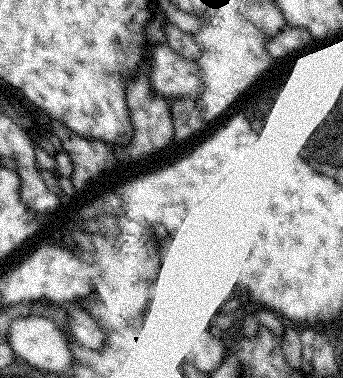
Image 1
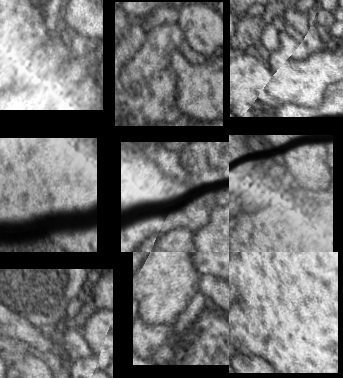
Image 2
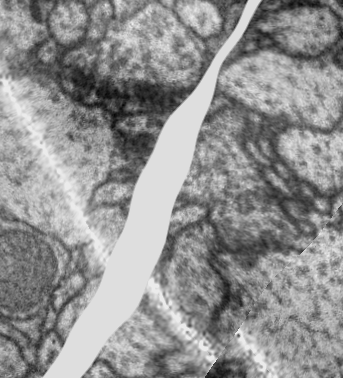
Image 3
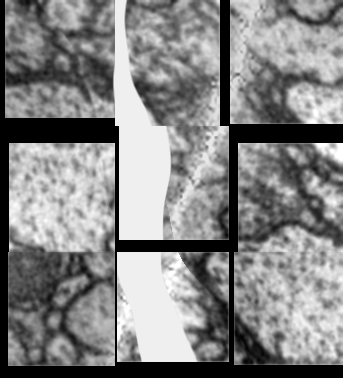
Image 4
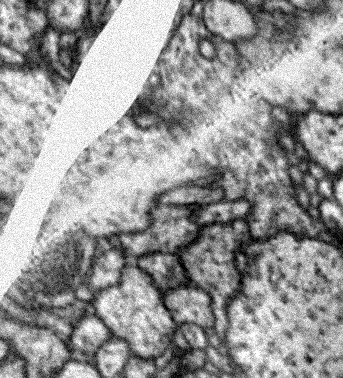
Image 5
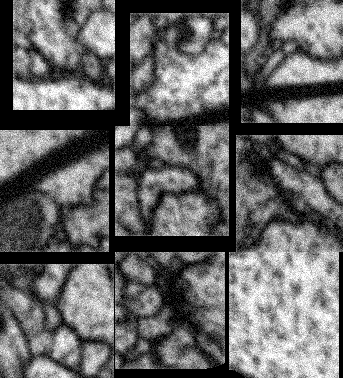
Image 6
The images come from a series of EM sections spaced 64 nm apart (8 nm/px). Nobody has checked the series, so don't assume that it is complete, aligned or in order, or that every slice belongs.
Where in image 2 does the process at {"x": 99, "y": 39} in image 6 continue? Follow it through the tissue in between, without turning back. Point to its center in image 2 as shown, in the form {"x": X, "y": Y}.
{"x": 89, "y": 18}

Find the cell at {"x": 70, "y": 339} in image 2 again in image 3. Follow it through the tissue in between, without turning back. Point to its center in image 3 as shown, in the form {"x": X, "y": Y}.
{"x": 51, "y": 351}

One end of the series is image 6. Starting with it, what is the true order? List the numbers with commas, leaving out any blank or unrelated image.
6, 4, 3, 5, 1, 2

